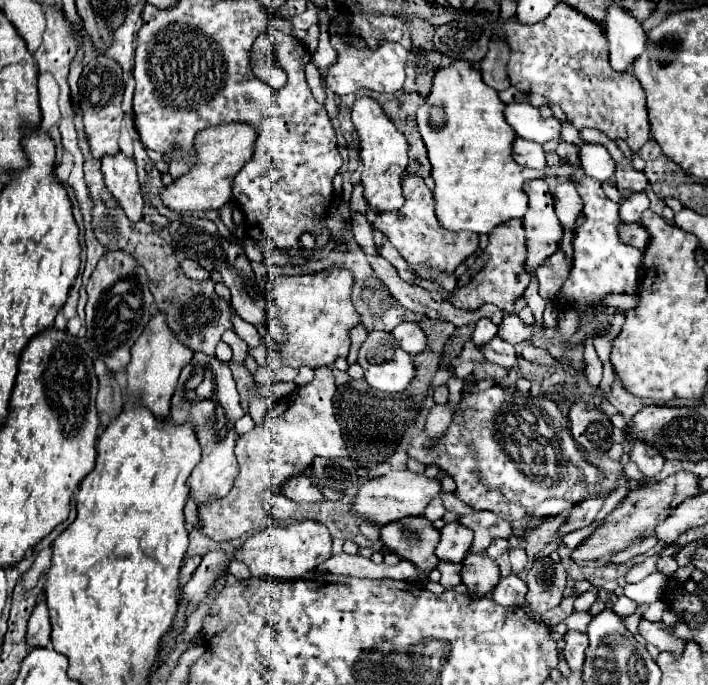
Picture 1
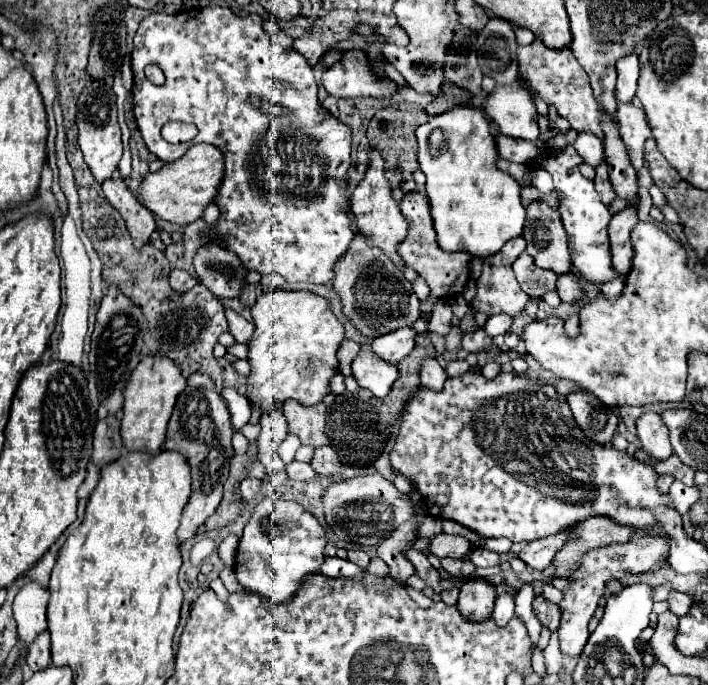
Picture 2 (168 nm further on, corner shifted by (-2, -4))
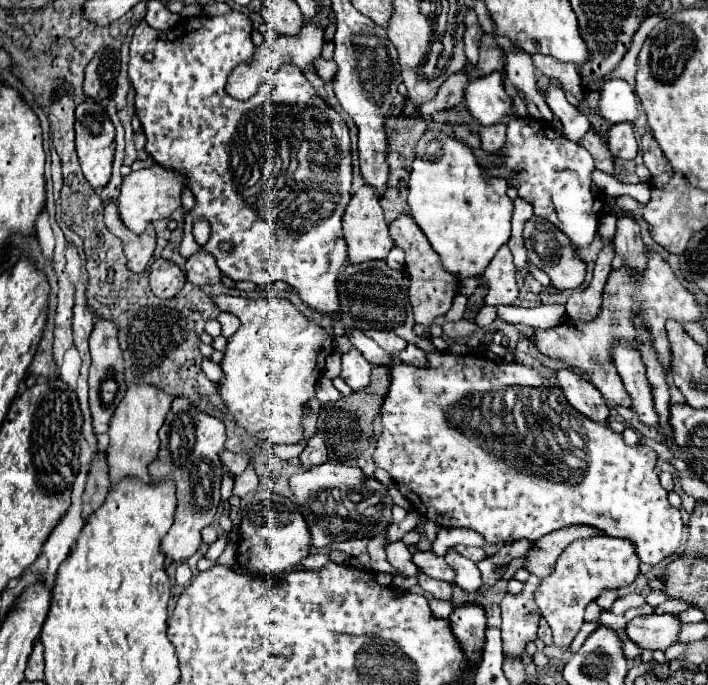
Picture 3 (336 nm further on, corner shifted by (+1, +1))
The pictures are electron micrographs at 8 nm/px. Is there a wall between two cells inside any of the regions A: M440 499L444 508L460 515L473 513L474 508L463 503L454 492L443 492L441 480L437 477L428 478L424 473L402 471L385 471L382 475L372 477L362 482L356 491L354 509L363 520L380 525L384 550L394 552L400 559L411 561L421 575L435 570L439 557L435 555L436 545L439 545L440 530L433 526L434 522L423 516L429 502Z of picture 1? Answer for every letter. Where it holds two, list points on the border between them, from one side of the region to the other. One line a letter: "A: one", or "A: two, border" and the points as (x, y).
A: two, border (422, 515), (407, 515), (404, 518), (387, 522), (381, 527)

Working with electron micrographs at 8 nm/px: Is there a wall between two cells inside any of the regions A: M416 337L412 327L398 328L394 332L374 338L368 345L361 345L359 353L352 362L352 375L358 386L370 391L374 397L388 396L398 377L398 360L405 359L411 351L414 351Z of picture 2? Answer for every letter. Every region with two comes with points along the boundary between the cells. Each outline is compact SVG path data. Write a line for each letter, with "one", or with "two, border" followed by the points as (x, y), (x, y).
A: two, border (368, 344), (374, 355), (396, 364)

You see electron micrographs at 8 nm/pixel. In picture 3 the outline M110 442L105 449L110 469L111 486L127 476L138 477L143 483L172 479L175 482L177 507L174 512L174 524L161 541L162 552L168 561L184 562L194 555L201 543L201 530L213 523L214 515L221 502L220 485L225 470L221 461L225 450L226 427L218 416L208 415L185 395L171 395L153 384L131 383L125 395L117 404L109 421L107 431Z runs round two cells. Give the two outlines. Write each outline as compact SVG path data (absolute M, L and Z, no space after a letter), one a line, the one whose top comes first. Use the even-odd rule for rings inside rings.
M131 383L125 395L117 404L109 421L107 431L110 442L105 449L110 469L111 486L127 476L138 477L143 483L151 483L149 464L158 456L161 441L159 430L162 427L175 395L153 384Z
M185 395L175 396L159 430L161 447L149 464L151 482L172 479L175 482L177 507L174 524L161 541L168 561L184 562L194 555L201 543L201 530L213 523L221 502L220 485L225 470L221 461L225 450L226 427L218 416L208 415Z

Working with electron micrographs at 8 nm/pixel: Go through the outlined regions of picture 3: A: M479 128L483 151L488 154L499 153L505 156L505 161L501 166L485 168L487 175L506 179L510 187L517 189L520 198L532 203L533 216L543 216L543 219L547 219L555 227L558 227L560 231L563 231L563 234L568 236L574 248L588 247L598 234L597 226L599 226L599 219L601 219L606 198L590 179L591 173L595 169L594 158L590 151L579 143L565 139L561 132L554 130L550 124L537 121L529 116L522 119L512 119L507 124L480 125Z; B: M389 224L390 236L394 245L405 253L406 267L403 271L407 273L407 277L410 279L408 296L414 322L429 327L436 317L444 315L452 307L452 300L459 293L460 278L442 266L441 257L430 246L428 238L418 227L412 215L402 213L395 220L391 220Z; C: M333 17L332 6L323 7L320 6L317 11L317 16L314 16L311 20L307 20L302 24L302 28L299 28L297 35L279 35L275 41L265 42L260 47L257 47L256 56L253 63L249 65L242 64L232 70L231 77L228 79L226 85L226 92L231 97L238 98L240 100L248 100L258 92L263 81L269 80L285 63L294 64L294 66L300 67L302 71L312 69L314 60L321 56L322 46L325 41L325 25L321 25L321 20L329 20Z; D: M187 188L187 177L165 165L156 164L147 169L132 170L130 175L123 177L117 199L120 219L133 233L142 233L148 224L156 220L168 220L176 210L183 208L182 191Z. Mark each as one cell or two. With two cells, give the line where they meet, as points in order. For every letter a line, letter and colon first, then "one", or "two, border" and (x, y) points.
A: two, border (507, 124), (505, 143), (499, 152)
B: one
C: one
D: one

